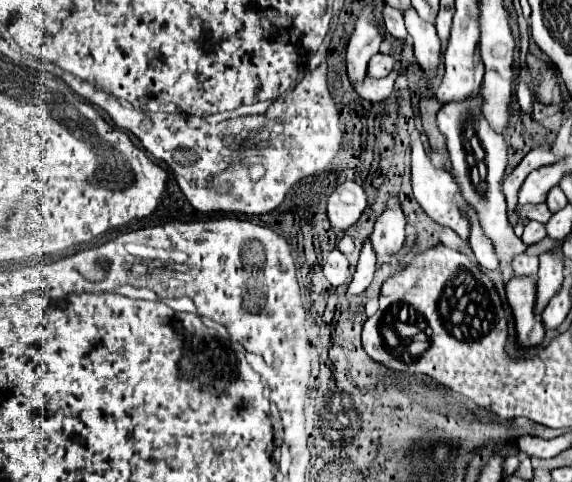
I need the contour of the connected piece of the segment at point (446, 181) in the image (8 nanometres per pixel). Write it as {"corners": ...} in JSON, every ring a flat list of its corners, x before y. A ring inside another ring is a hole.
{"corners":[[420,139,412,143,412,187,414,187,414,197,420,203,420,207,426,211,426,215,430,215,440,225,452,227,456,233,460,233,460,237,464,241,468,241,468,237,470,237,470,221,466,219,466,201,462,199,454,177,450,173,446,173,444,169,436,167,428,159]]}

